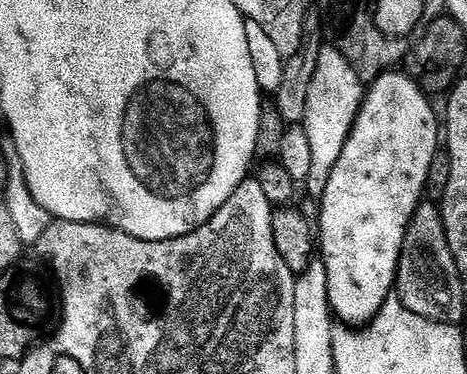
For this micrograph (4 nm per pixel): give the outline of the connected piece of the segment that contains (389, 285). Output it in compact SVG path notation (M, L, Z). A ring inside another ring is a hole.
M388 72L375 79L366 87L363 106L359 110L357 120L351 129L349 140L345 140L345 148L341 148L341 160L333 168L333 172L327 181L327 187L323 189L321 201L323 207L319 210L319 222L317 218L317 242L321 247L321 260L327 269L327 279L329 280L329 300L334 317L340 323L352 328L362 327L364 324L373 321L379 314L379 309L387 303L396 289L395 277L399 271L399 257L403 251L403 241L407 235L407 230L411 227L411 222L415 219L417 208L424 201L427 181L429 180L430 168L436 154L441 150L441 122L435 119L435 110L431 107L432 99L413 81L411 75L406 72Z

